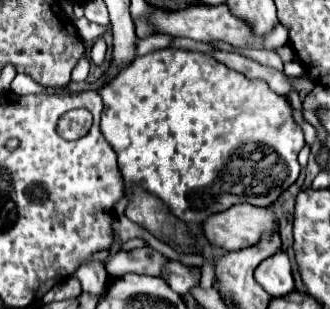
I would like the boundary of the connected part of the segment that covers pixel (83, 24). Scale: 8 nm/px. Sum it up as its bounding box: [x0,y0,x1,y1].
[75,18,109,42]

